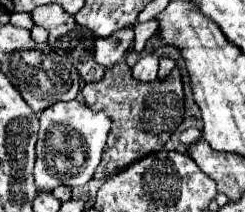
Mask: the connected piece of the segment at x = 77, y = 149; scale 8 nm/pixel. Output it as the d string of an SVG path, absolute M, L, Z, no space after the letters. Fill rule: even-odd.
M68 101L68 103L54 103L40 115L40 131L38 131L38 143L36 143L36 167L34 167L34 179L38 191L52 191L60 185L66 187L82 187L86 185L98 163L102 149L106 145L106 137L110 131L110 119L102 111L94 113L90 107L86 107L80 101ZM56 155L66 157L80 157L80 175L58 175L56 169L50 165Z

